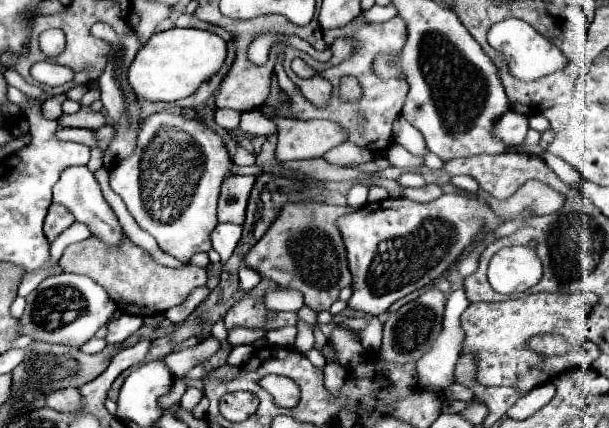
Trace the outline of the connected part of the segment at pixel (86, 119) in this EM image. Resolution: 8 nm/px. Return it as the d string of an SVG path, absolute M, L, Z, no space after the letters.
M80 108L80 112L68 116L62 114L58 118L60 128L88 128L88 130L98 130L106 124L106 118L100 112L90 112L88 108Z

